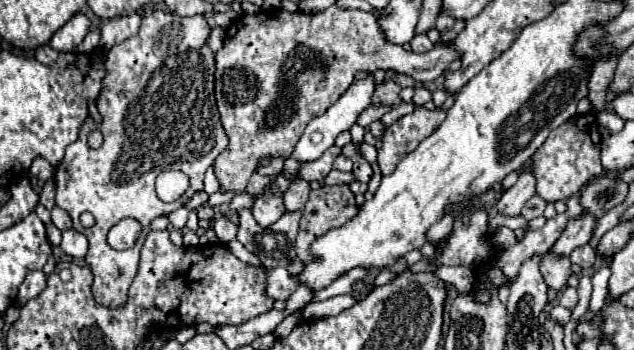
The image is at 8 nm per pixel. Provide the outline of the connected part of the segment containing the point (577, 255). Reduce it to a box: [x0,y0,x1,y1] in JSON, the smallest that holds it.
[569,245,597,269]

